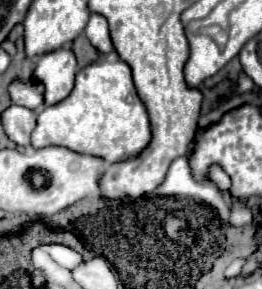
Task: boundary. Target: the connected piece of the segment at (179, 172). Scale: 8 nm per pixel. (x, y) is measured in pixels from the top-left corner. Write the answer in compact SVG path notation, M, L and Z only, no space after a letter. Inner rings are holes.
M176 158L166 174L168 178L164 184L156 190L156 194L164 196L206 196L206 202L212 204L218 210L218 216L222 222L230 224L230 202L224 200L214 184L200 184L192 178L190 166L186 158Z

